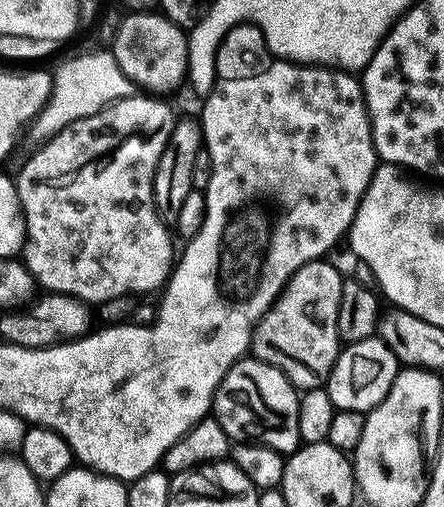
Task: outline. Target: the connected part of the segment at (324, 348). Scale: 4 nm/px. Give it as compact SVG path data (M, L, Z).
M325 258L305 263L288 281L282 296L272 304L268 313L256 325L254 339L250 342L253 358L264 361L283 371L298 389L321 387L330 378L330 370L338 359L340 340L338 337L338 314L340 313L340 293L344 282L341 275Z

